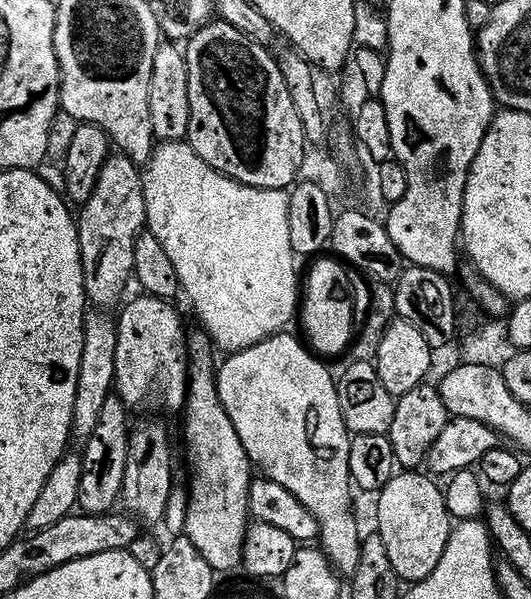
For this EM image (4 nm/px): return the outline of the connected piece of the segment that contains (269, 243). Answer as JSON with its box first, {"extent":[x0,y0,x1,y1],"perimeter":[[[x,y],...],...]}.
{"extent":[155,141,302,353],"perimeter":[[[164,141],[155,148],[155,162],[159,163],[165,172],[172,174],[172,192],[168,195],[166,206],[168,206],[168,216],[164,219],[164,235],[162,242],[166,251],[166,256],[170,259],[170,264],[174,267],[174,273],[180,282],[183,294],[188,294],[188,299],[192,302],[192,307],[196,310],[198,318],[204,322],[203,330],[209,340],[217,348],[220,347],[224,353],[241,351],[247,347],[253,347],[262,339],[267,339],[269,335],[275,335],[287,325],[291,319],[295,320],[298,315],[298,300],[302,295],[302,271],[296,268],[298,255],[291,247],[290,223],[288,221],[289,192],[284,189],[265,189],[262,187],[247,187],[241,183],[235,183],[233,179],[227,179],[224,175],[212,171],[202,162],[197,155],[193,155],[191,150],[184,145],[173,145]]]}

